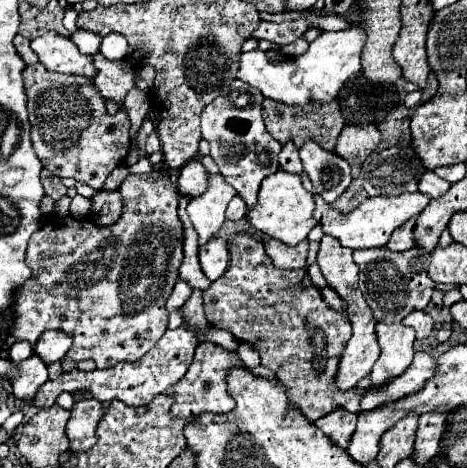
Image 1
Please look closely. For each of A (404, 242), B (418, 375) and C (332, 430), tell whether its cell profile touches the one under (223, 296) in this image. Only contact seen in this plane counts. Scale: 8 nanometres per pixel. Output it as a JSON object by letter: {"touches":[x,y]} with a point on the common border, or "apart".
{"A":"apart","B":{"touches":[360,400]},"C":{"touches":[335,410]}}

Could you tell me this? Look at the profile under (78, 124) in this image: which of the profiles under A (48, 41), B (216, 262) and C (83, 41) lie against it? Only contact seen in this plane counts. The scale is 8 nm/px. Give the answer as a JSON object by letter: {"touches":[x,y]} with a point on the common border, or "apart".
{"A":{"touches":[63,73]},"B":"apart","C":"apart"}

